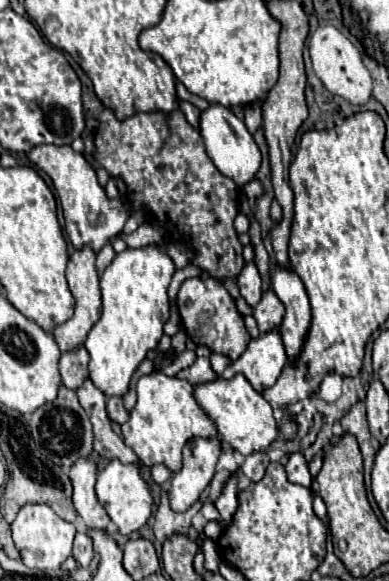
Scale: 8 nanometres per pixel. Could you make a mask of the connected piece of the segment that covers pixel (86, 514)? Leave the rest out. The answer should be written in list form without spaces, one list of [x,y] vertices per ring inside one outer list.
[[[78,458],[70,466],[70,480],[74,488],[74,508],[78,516],[86,522],[90,528],[108,528],[108,514],[100,506],[94,486],[96,486],[96,464],[90,458]]]

